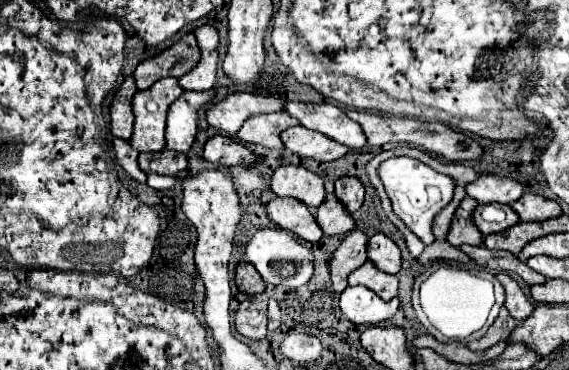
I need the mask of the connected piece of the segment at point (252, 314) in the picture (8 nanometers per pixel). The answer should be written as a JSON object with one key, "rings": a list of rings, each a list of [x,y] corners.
{"rings":[[[248,298],[240,302],[236,310],[236,330],[246,336],[260,340],[266,336],[268,324],[268,304],[264,298]]]}

